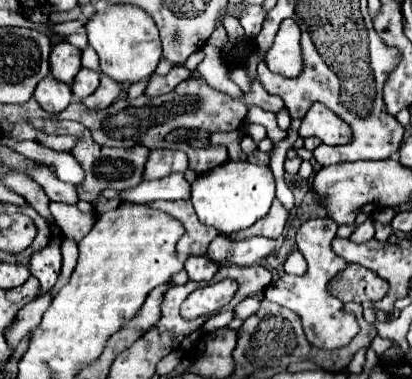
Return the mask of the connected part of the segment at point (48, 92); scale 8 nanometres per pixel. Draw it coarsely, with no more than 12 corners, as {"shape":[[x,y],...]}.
{"shape":[[47,75],[33,97],[47,113],[61,113],[71,103],[67,83]]}

